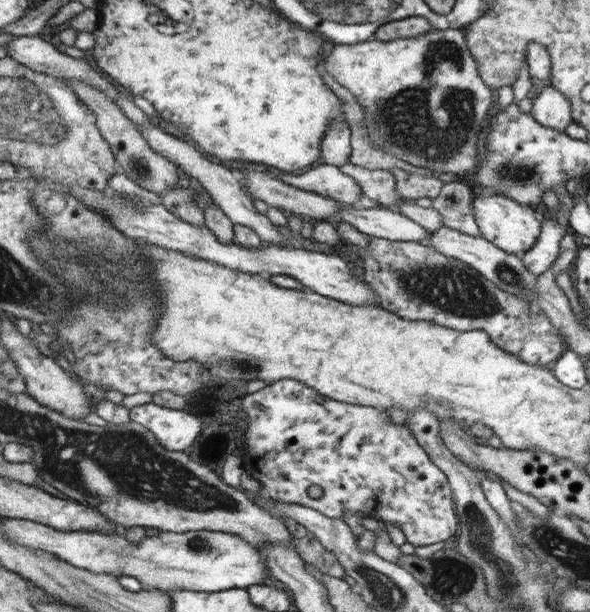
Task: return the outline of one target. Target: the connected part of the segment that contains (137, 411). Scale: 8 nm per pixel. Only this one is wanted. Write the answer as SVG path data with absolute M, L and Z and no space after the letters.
M149 403L144 406L137 406L131 409L131 413L133 422L139 422L139 424L147 426L151 432L158 436L163 446L175 452L187 452L197 442L199 433L203 429L201 420L197 416L193 416L193 414L189 414L189 412L184 412L183 410L163 408L159 404Z

